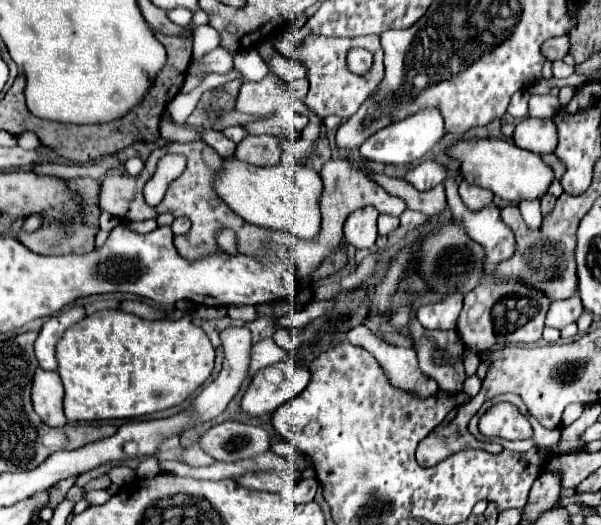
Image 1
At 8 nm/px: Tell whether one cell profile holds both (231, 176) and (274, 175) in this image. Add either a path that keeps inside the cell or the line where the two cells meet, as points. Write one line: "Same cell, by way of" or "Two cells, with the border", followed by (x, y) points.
Same cell, by way of (253, 178)

